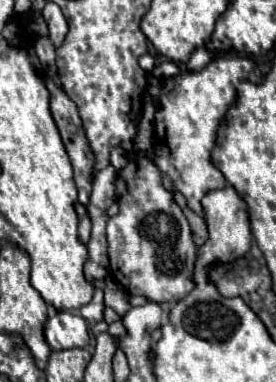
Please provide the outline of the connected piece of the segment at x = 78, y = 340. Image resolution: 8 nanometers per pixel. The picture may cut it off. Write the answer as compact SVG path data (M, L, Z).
M57 311L45 323L45 339L51 349L71 349L89 345L89 327L87 321L71 311Z

